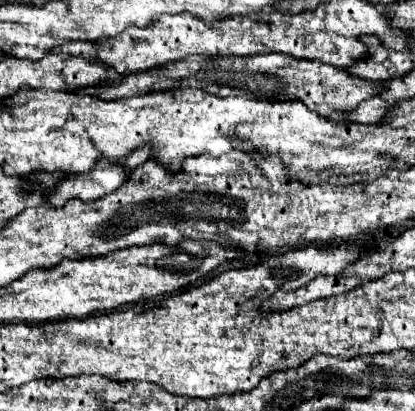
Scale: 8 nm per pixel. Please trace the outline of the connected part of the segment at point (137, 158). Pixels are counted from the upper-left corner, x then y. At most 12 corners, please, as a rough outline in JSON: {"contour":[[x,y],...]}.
{"contour":[[134,150],[128,158],[126,172],[144,164],[150,158],[150,150]]}

